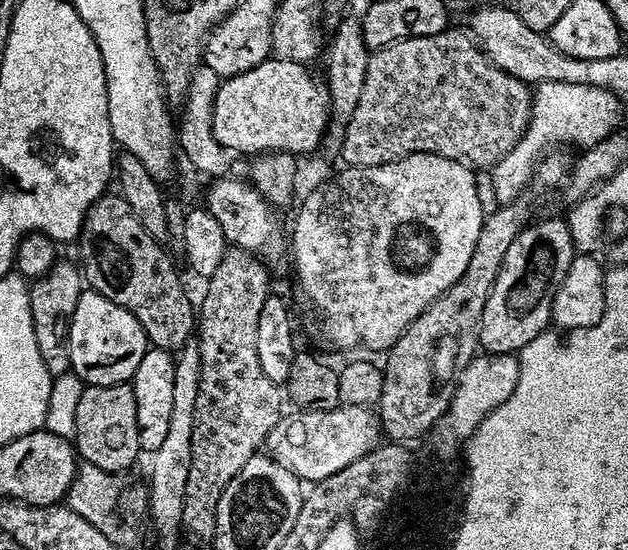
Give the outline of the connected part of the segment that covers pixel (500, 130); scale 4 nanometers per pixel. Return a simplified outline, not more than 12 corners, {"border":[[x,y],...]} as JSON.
{"border":[[467,30],[369,54],[339,158],[490,169],[529,84]]}

